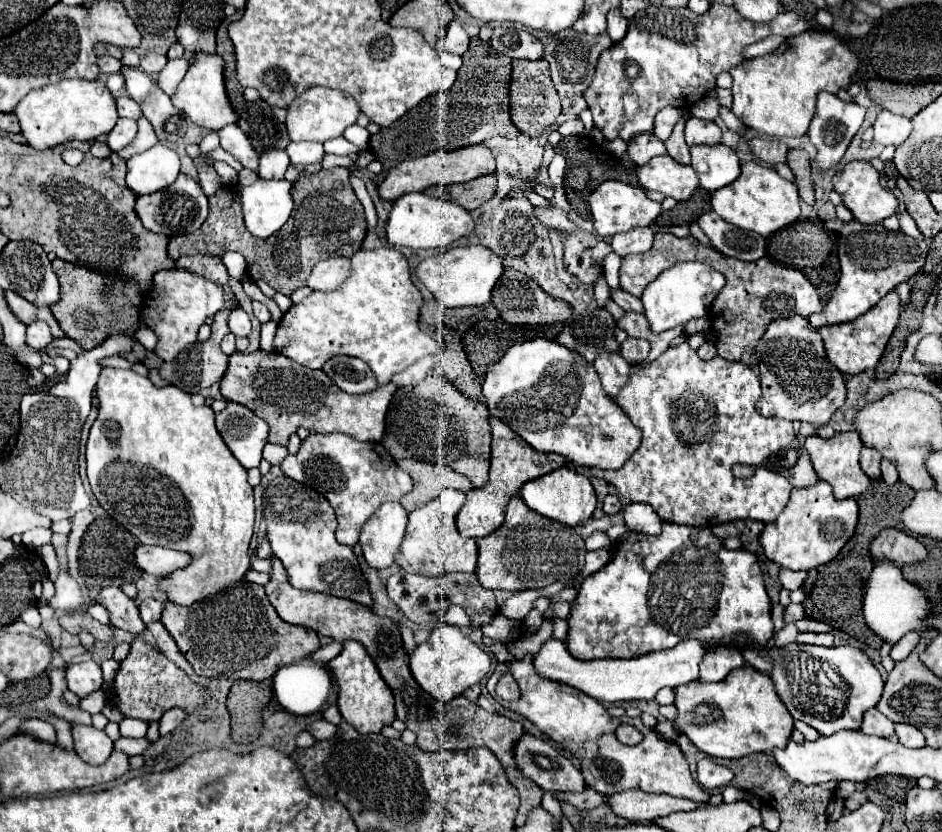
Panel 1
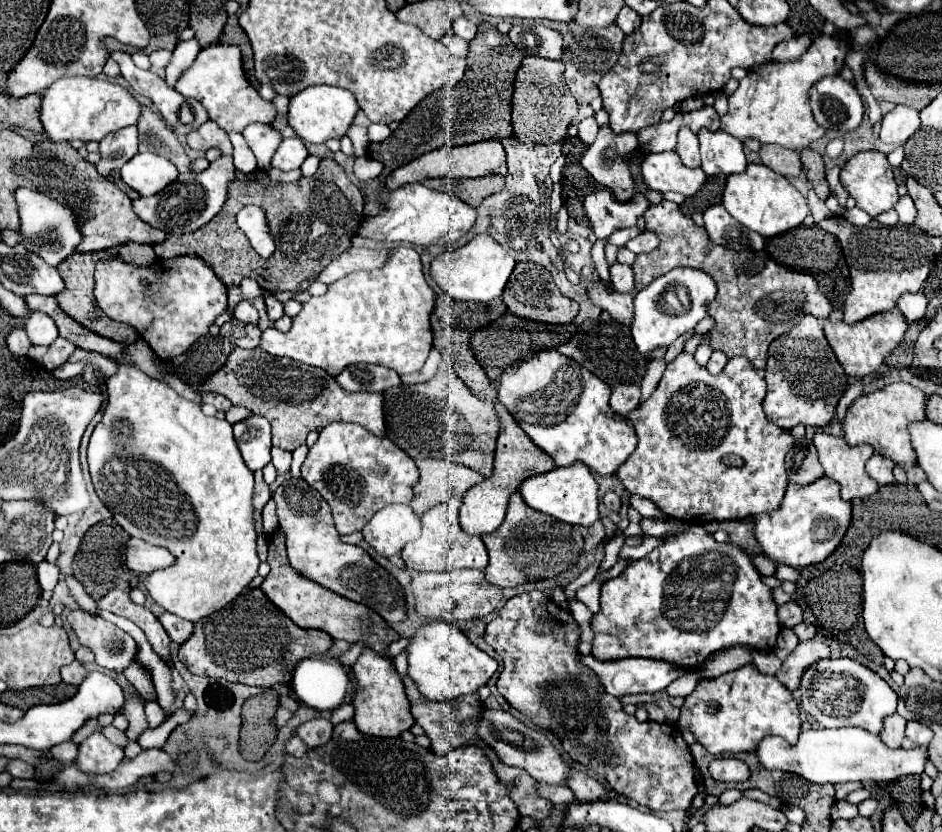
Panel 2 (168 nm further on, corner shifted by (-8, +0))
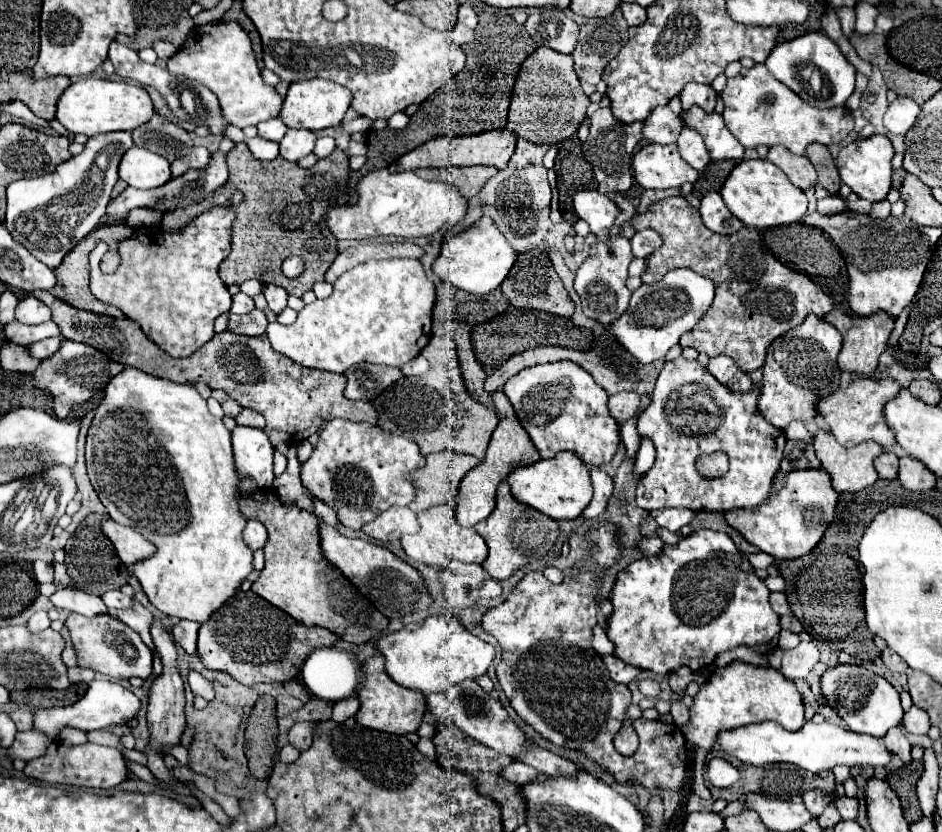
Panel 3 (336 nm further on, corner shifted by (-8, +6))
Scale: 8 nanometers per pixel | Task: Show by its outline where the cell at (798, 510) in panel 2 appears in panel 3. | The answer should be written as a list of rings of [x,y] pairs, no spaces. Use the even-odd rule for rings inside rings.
[[[804,469],[790,471],[774,477],[770,497],[758,507],[726,511],[726,523],[746,537],[748,543],[760,551],[772,555],[774,559],[798,559],[812,551],[820,541],[826,527],[834,519],[838,493],[832,489],[830,475],[824,469]]]

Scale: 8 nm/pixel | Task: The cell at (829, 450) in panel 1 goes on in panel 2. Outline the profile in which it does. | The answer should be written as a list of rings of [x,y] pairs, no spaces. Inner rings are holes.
[[[818,431],[814,435],[814,447],[818,449],[826,477],[840,483],[842,499],[852,501],[856,497],[870,497],[878,491],[878,483],[864,471],[866,461],[874,453],[870,445],[850,447],[844,437]]]

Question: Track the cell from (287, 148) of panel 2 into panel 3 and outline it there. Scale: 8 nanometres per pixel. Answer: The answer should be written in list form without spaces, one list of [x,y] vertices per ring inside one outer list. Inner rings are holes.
[[[288,129],[284,139],[280,141],[280,155],[288,161],[300,161],[308,153],[314,151],[316,145],[316,133],[314,131],[298,131]]]

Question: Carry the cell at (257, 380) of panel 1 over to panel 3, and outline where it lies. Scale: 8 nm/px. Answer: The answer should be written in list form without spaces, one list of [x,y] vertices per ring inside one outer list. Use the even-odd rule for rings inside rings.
[[[34,291],[34,297],[38,297],[42,303],[50,307],[52,321],[60,327],[62,337],[66,339],[88,343],[98,351],[106,353],[116,363],[122,363],[124,367],[136,367],[154,377],[162,377],[162,379],[168,379],[174,383],[186,383],[186,385],[194,385],[202,381],[210,389],[226,391],[242,407],[258,411],[266,419],[264,433],[268,435],[274,447],[282,441],[284,443],[304,441],[312,433],[320,431],[324,421],[330,421],[336,417],[350,419],[356,423],[364,421],[370,425],[378,421],[378,413],[370,403],[348,401],[344,397],[347,383],[344,374],[300,367],[290,359],[286,359],[284,355],[278,355],[270,347],[270,341],[266,335],[246,337],[246,335],[236,335],[232,331],[222,331],[222,333],[216,333],[206,345],[202,345],[190,357],[174,359],[166,355],[154,341],[150,341],[146,333],[138,327],[138,323],[130,319],[114,319],[108,315],[76,309],[56,299],[48,291]]]

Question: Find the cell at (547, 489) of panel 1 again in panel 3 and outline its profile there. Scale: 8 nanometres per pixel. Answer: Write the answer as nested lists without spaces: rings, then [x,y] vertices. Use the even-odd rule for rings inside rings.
[[[560,451],[558,455],[554,455],[554,459],[548,461],[540,459],[534,465],[514,469],[506,477],[506,481],[510,485],[510,493],[514,495],[514,499],[556,521],[576,519],[592,499],[590,473],[584,467],[584,463],[578,459],[578,455],[574,455],[572,451]]]

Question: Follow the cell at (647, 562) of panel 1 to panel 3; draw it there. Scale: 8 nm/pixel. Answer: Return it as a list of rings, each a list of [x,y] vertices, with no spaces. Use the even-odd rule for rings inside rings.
[[[700,529],[688,537],[682,537],[676,545],[666,545],[662,553],[642,557],[630,563],[624,573],[618,573],[610,597],[614,611],[608,619],[608,639],[616,645],[614,655],[624,663],[654,671],[658,675],[670,675],[682,665],[692,671],[704,669],[720,653],[740,645],[766,655],[776,649],[780,635],[778,615],[772,611],[768,595],[768,587],[756,577],[748,557],[736,549],[726,533]]]

